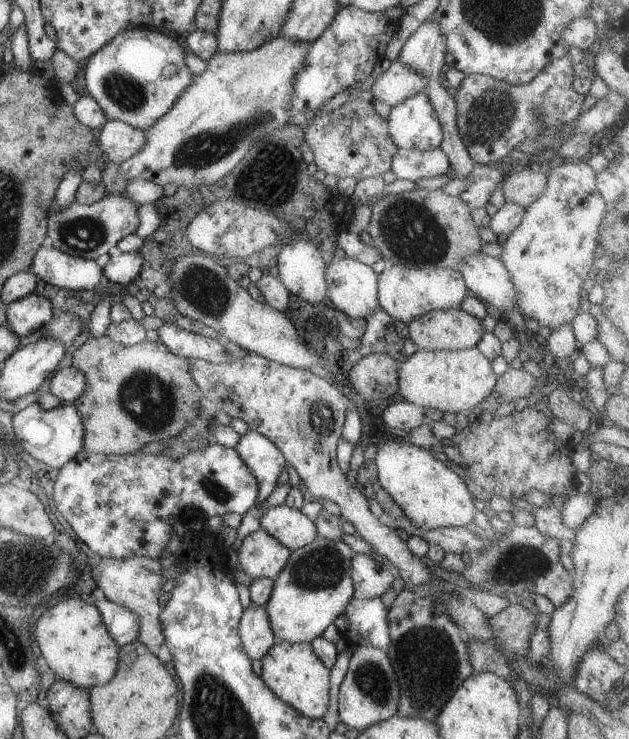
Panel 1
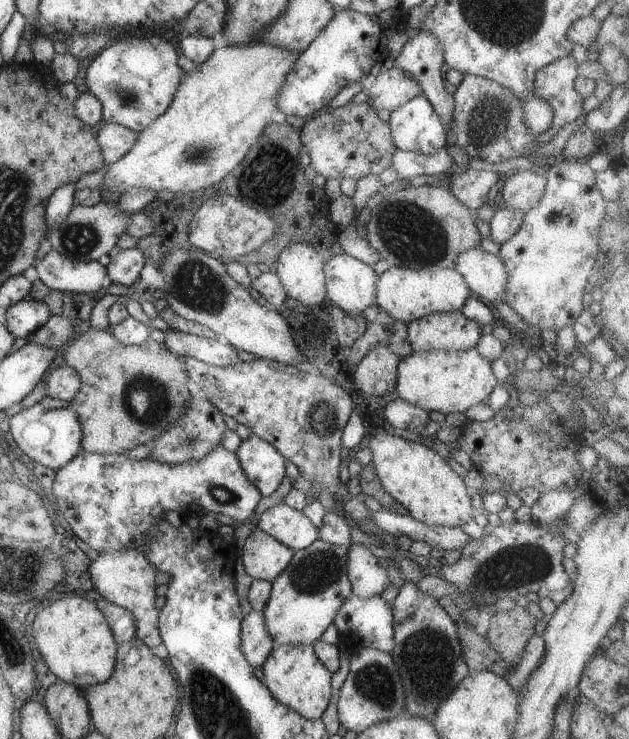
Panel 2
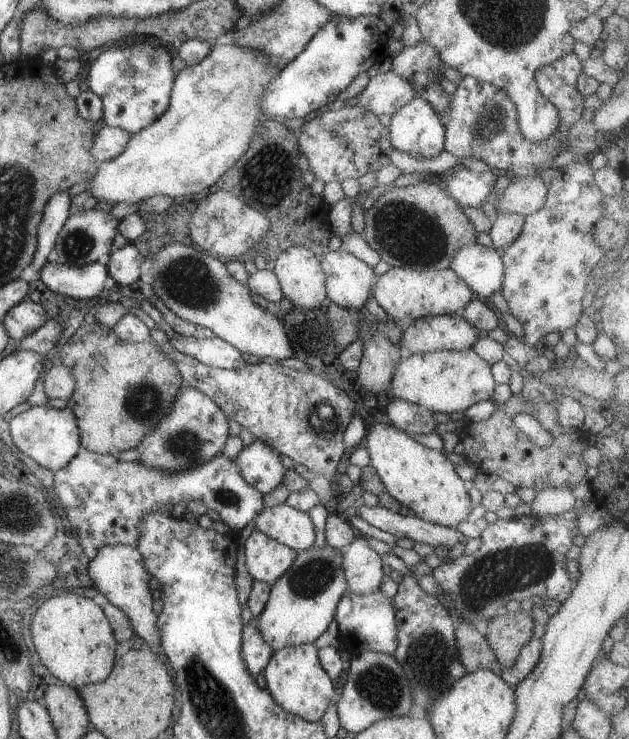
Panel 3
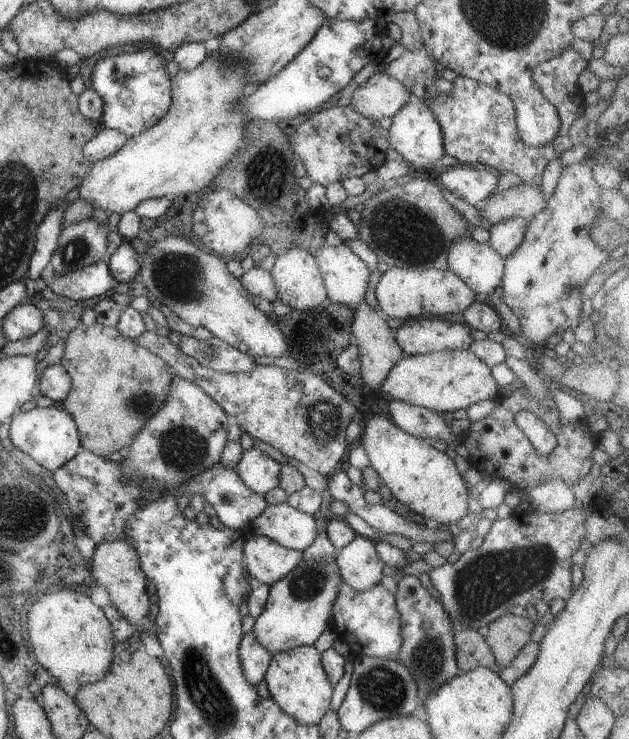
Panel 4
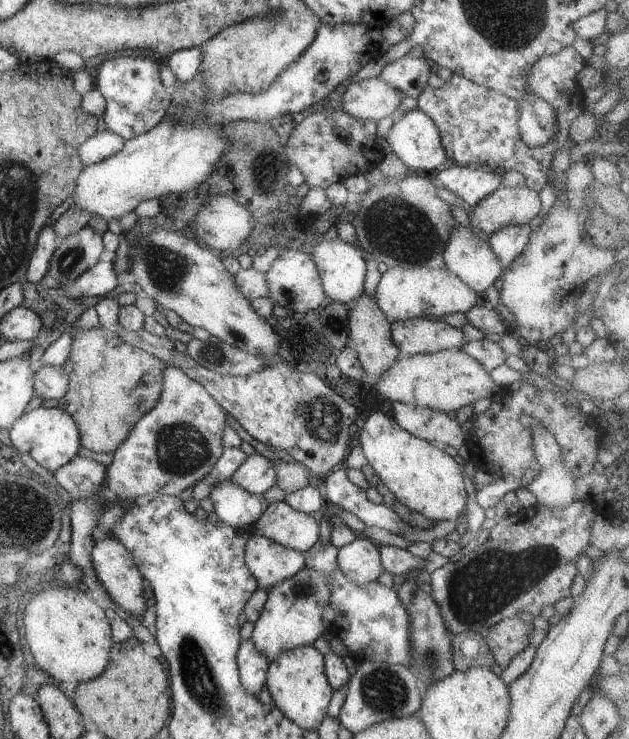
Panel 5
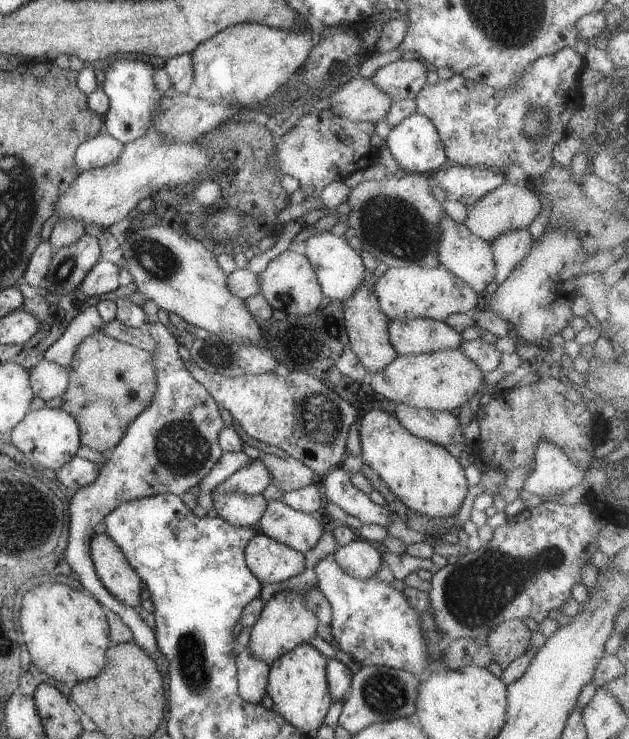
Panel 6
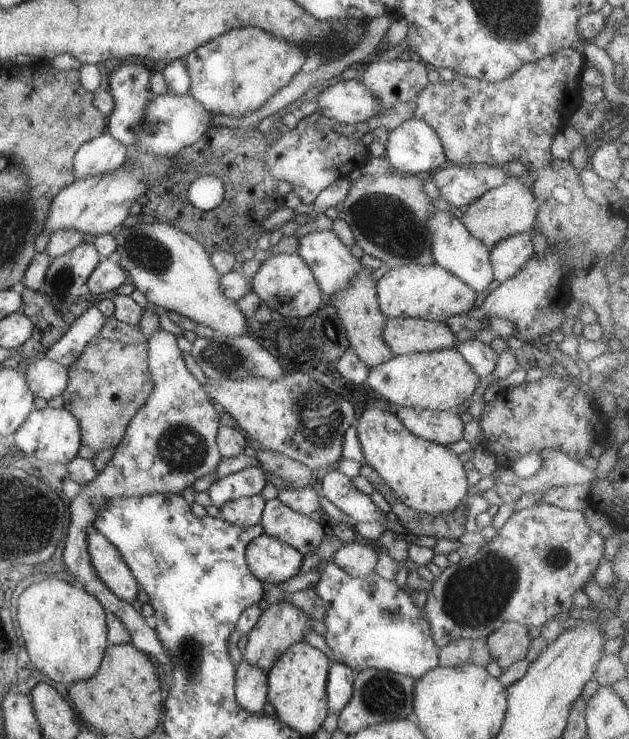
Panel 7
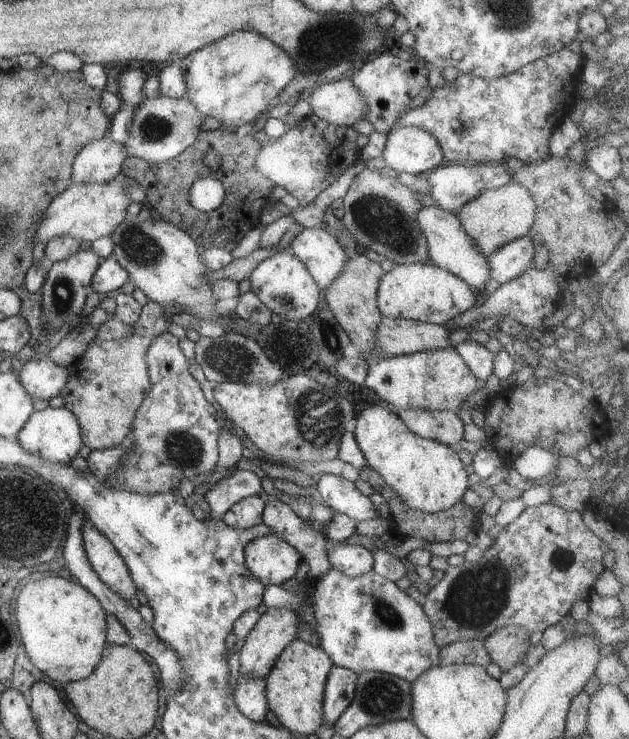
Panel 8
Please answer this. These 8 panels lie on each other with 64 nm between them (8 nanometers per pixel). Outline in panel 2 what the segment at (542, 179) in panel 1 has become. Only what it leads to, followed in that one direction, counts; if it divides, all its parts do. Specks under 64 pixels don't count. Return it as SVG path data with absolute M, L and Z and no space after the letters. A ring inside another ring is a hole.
M521 171L503 176L501 200L506 207L523 210L534 208L544 196L547 178L534 171Z

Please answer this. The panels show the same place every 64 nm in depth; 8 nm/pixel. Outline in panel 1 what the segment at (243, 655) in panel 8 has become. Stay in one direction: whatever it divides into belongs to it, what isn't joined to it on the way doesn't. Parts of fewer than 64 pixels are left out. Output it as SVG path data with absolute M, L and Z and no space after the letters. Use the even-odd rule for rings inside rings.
M316 537L310 544L291 551L265 604L276 642L310 643L323 636L324 630L346 610L355 591L351 577L354 553L342 539L324 537Z

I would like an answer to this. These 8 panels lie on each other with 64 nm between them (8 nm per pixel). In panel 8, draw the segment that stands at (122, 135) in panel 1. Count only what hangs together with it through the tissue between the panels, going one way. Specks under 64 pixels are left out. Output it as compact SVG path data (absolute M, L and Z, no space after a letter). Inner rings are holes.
M102 137L97 141L84 146L74 159L71 175L74 183L103 183L112 180L121 173L124 160L128 157L123 144L117 143L108 137Z

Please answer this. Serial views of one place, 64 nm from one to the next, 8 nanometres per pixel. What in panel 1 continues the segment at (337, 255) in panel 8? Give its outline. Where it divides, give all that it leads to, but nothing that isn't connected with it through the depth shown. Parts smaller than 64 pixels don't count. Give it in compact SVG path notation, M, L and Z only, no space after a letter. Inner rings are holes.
M348 256L337 261L329 261L325 272L327 289L330 292L330 300L344 314L353 319L365 319L379 306L378 281L379 274L374 272L371 266L355 261Z

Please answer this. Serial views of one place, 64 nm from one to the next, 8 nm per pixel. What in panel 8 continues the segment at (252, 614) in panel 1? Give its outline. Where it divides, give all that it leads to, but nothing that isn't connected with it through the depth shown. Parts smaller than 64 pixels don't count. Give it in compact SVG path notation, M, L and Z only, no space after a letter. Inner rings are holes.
M240 673L233 690L236 706L253 721L264 721L269 711L266 683L262 677Z

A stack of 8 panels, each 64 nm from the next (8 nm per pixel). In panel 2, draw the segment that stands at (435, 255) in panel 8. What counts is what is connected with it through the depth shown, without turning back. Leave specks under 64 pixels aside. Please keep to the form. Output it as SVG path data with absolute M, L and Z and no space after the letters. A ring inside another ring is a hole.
M481 247L465 250L457 256L455 269L464 277L472 295L482 298L482 301L489 305L496 300L504 302L507 289L507 270L499 255L488 254Z

